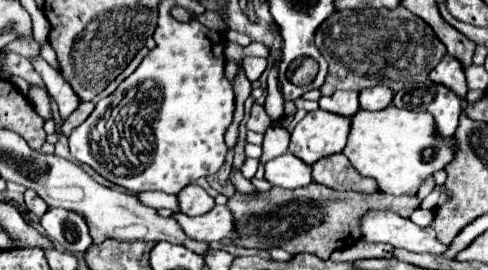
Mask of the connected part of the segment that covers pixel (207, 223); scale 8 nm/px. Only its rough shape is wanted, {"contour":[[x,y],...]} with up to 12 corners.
{"contour":[[227,206],[203,216],[173,214],[197,242],[235,238]]}

